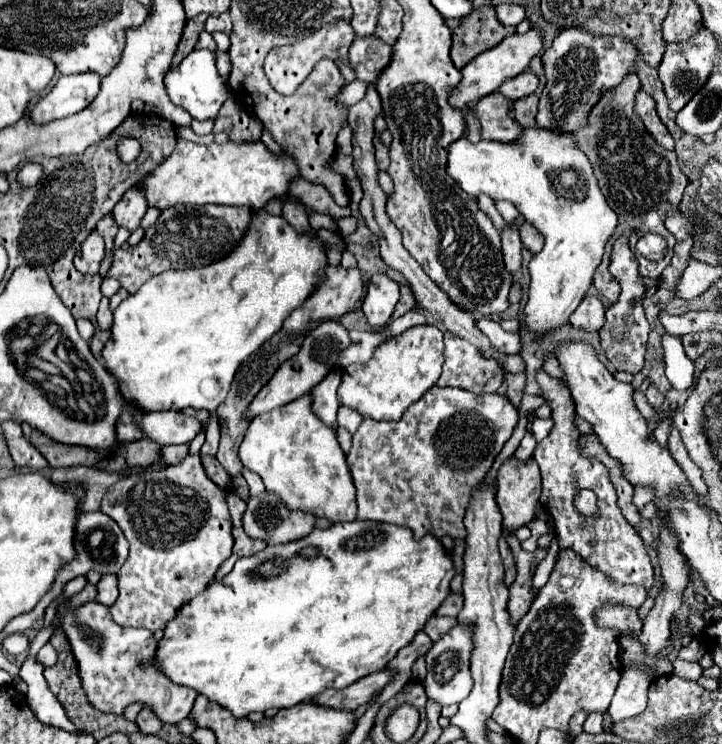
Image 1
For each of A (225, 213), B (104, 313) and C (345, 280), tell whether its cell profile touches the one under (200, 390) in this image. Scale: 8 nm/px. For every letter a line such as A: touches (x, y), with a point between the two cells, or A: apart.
A: touches (198, 267)
B: touches (112, 319)
C: touches (306, 297)

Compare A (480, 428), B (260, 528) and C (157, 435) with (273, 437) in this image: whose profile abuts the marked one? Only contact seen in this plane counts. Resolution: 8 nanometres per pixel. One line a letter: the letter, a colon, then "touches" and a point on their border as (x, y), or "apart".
A: touches (353, 485)
B: touches (288, 505)
C: apart

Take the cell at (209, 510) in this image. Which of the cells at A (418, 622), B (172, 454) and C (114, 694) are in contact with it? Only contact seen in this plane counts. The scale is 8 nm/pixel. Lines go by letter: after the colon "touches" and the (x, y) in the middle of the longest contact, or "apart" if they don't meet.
A: touches (186, 601)
B: touches (176, 463)
C: touches (127, 626)

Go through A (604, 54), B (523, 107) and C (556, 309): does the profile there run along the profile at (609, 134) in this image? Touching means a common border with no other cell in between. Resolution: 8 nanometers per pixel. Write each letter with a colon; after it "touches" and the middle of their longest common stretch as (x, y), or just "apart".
A: touches (601, 98)
B: apart
C: touches (597, 181)

